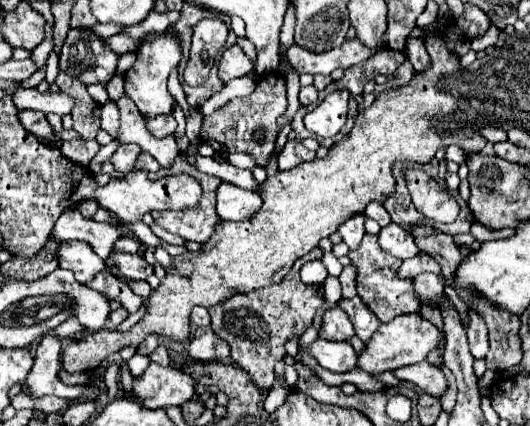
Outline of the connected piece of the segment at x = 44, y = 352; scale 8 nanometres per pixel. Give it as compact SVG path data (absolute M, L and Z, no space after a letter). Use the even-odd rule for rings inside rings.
M46 335L38 343L34 367L26 379L28 387L32 389L32 395L34 397L55 395L71 401L84 395L95 400L100 394L98 387L93 385L66 386L58 379L58 371L60 371L58 355L60 355L60 341L52 335Z

